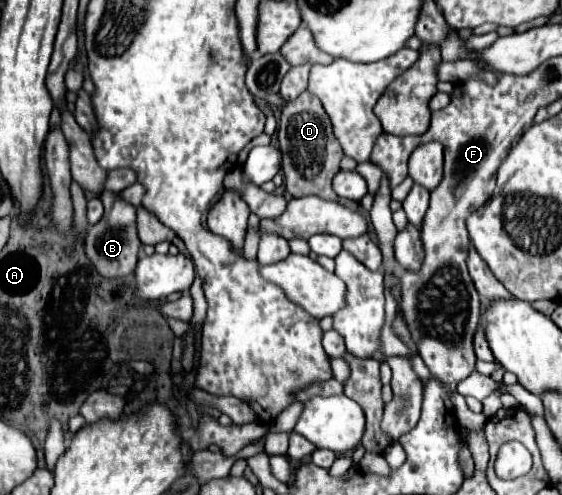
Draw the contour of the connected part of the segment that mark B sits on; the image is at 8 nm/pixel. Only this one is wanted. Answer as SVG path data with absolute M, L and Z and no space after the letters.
M102 191L102 203L104 203L104 215L96 225L90 225L84 239L84 249L90 263L94 263L98 275L102 275L104 279L120 279L134 273L138 251L142 247L136 231L136 207L122 201L116 193L108 191Z

